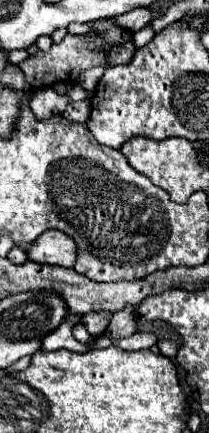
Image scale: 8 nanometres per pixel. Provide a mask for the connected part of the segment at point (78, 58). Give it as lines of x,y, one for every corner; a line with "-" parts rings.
99,20
95,26
95,32
85,34
85,36
71,36
67,34
59,44
53,44
49,52
37,52
29,56
19,68
25,74
25,80
33,86
51,86
55,82
65,82
65,84
75,84
79,80
79,74
91,66
117,66
117,64
127,64
133,58
135,46
131,40
131,32
125,28
119,28
113,20

